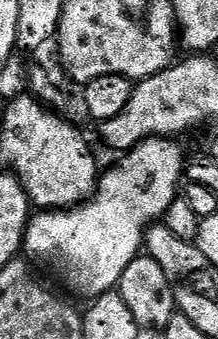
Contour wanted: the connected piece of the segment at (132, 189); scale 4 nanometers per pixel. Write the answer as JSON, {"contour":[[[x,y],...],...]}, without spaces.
{"contour":[[[145,138],[139,146],[134,146],[130,150],[125,151],[121,155],[122,158],[110,171],[103,173],[98,179],[98,185],[94,187],[93,194],[86,199],[80,206],[75,206],[69,210],[47,210],[45,212],[38,212],[31,217],[29,224],[26,226],[26,240],[24,243],[25,253],[30,253],[29,257],[35,263],[43,262],[46,266],[51,266],[56,273],[62,277],[62,282],[70,290],[75,290],[80,297],[85,300],[93,300],[102,294],[109,294],[115,289],[120,280],[120,276],[124,276],[124,268],[128,268],[128,264],[132,264],[132,260],[139,257],[140,251],[143,249],[146,232],[154,223],[165,219],[168,208],[174,203],[175,198],[179,197],[180,186],[178,190],[178,181],[181,183],[184,178],[184,157],[182,158],[181,141],[173,138]]]}

